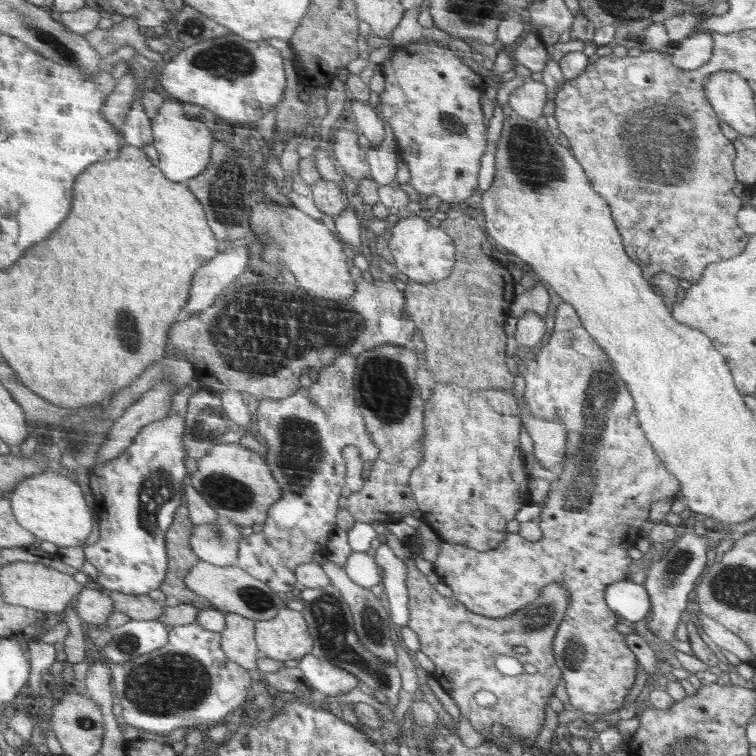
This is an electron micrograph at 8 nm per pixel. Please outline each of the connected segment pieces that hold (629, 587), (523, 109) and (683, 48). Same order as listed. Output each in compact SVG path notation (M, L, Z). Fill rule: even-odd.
M630 579L614 582L606 589L605 597L610 610L629 624L642 620L651 612L649 593L641 583Z
M527 79L509 97L508 104L514 113L533 121L544 116L542 110L548 98L546 85L542 81Z
M697 29L681 40L678 47L671 49L674 65L683 71L696 70L708 62L712 49L711 33Z

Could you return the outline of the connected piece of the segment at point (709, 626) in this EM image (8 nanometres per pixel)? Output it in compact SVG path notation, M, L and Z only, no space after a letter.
M702 613L695 614L698 623L706 636L717 644L720 648L725 648L734 653L742 662L750 661L753 658L753 652L738 638L731 630L728 630L722 623Z

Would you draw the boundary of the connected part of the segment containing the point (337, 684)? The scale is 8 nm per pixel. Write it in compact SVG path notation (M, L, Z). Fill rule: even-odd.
M311 652L298 661L297 667L303 672L305 684L324 695L348 692L358 684L350 671L326 662Z

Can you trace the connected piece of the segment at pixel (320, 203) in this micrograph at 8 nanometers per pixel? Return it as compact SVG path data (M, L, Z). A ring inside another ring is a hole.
M325 178L318 179L311 185L310 197L314 199L316 207L329 222L338 218L338 215L344 213L346 207L350 206L341 187L338 183L330 182Z

